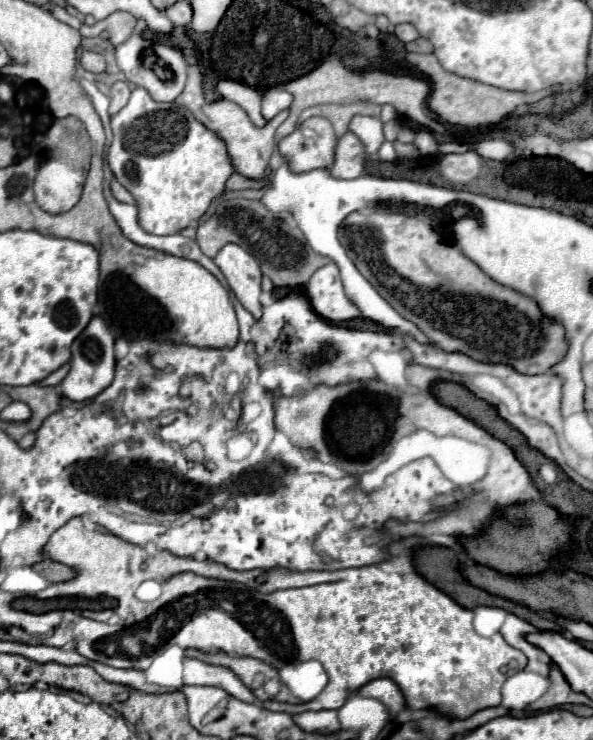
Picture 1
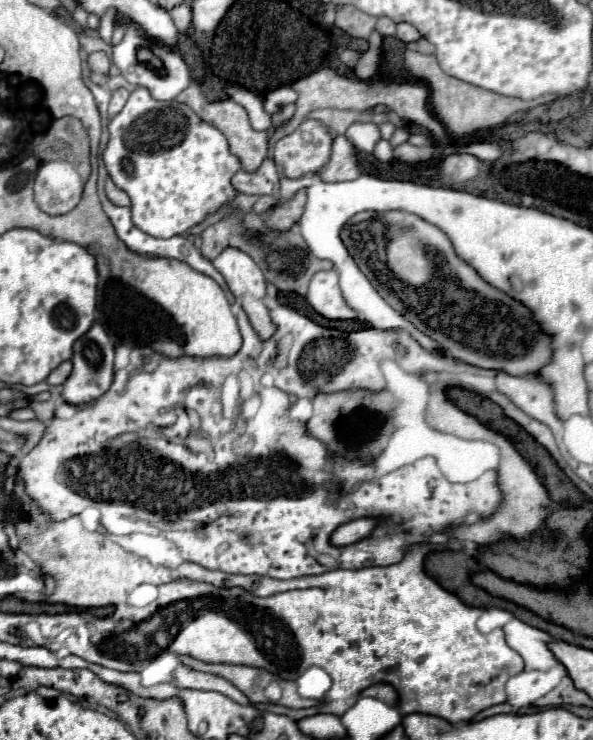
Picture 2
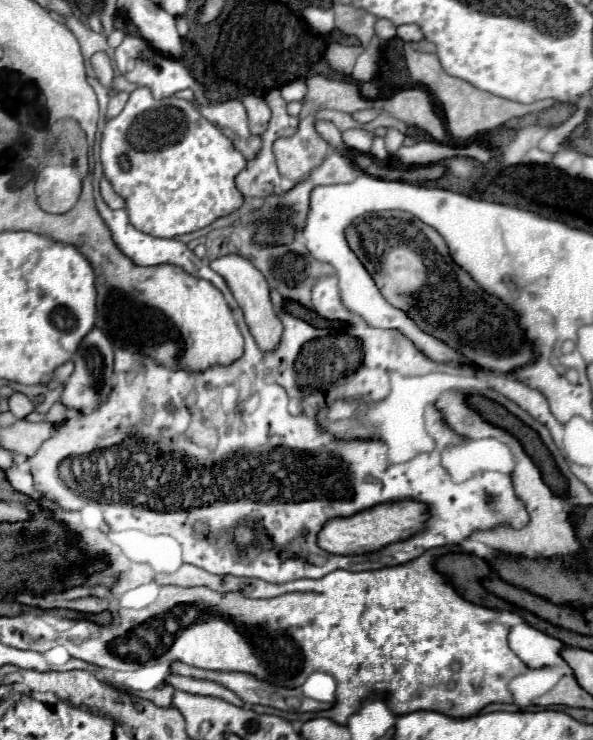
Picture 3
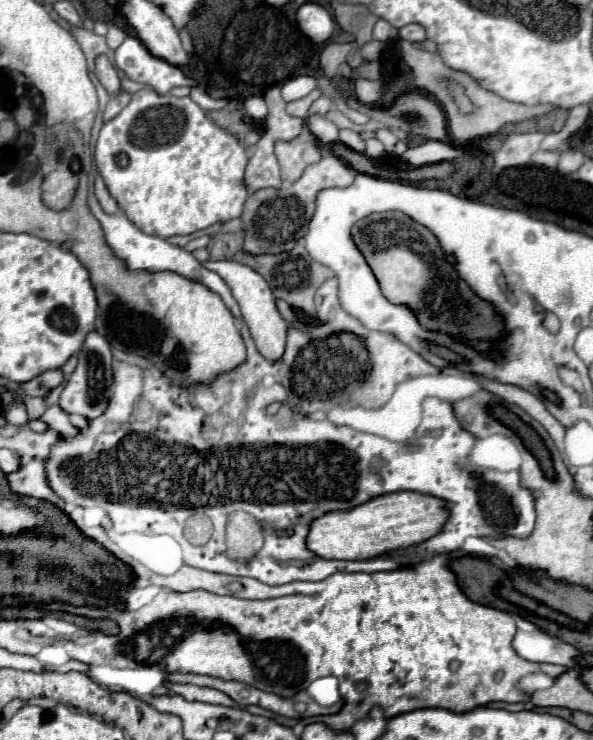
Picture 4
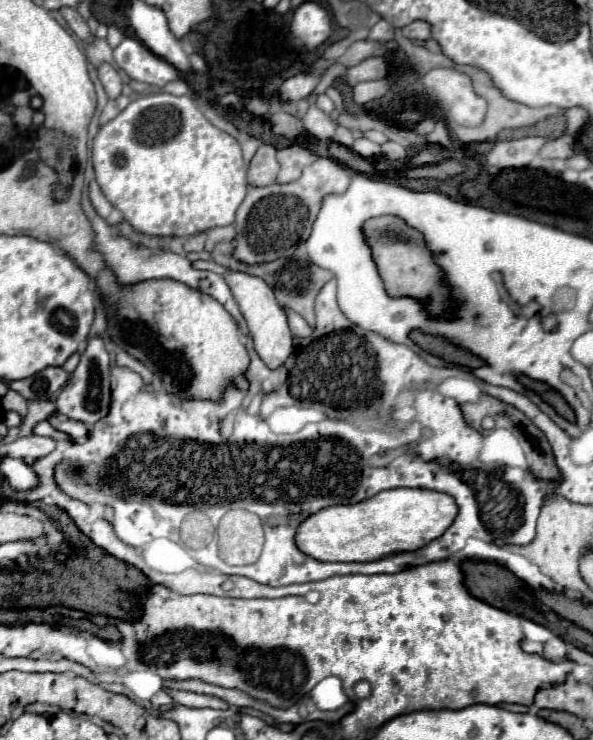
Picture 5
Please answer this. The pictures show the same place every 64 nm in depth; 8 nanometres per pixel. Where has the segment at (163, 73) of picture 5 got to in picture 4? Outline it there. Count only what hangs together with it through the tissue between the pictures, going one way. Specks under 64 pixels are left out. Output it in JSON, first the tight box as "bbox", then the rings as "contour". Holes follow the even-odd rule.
{"bbox":[116,36,194,94],"contour":[[[128,36],[116,48],[116,66],[130,80],[148,84],[158,94],[166,94],[174,86],[190,86],[190,88],[194,88],[194,82],[190,78],[186,78],[184,72],[178,66],[172,66],[166,60],[152,56],[146,50],[146,46],[134,36]]]}

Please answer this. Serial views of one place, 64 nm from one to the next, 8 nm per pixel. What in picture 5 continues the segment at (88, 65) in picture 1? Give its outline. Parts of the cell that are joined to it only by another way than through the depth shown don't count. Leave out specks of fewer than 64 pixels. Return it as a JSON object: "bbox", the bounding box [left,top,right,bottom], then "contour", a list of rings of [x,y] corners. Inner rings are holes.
{"bbox":[98,64,122,98],"contour":[[[102,64],[98,68],[98,78],[100,78],[108,98],[118,98],[120,96],[120,92],[122,92],[122,78],[110,64]]]}

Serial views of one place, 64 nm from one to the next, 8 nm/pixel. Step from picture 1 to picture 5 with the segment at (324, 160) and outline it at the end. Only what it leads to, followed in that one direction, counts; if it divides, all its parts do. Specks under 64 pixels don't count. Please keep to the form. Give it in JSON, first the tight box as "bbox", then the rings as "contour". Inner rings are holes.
{"bbox":[276,144,316,184],"contour":[[[294,144],[290,148],[280,148],[276,152],[276,158],[278,158],[278,164],[280,164],[280,172],[278,172],[278,178],[276,178],[278,184],[286,184],[286,182],[298,180],[302,170],[310,162],[316,160],[316,156],[310,150],[302,148],[298,144]]]}

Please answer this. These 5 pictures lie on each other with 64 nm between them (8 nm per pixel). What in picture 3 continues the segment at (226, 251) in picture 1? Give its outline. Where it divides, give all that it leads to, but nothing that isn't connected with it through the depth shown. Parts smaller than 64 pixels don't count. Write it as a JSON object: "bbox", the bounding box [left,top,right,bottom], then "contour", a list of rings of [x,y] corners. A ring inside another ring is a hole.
{"bbox":[210,254,284,352],"contour":[[[230,254],[230,256],[222,256],[222,258],[216,258],[210,262],[210,268],[214,272],[218,272],[228,288],[232,290],[238,306],[242,308],[244,312],[244,318],[246,318],[246,324],[258,344],[258,348],[262,352],[272,352],[280,346],[280,338],[282,338],[282,332],[284,332],[284,326],[282,326],[282,320],[278,318],[272,302],[270,302],[270,288],[268,288],[268,282],[266,278],[262,276],[260,270],[256,270],[246,258],[242,256],[236,256],[236,254]]]}

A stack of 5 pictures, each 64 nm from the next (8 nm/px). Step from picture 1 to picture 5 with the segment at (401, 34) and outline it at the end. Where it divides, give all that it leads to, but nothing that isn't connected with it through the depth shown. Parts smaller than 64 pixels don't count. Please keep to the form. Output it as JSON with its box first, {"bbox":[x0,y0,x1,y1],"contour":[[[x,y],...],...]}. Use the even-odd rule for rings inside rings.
{"bbox":[402,20,432,40],"contour":[[[416,20],[416,22],[408,24],[408,26],[404,26],[402,34],[406,38],[410,38],[410,40],[428,40],[430,34],[432,34],[432,26],[428,22],[424,22],[424,20]]]}

